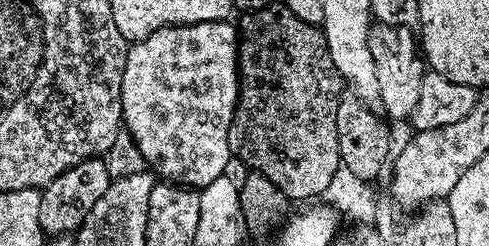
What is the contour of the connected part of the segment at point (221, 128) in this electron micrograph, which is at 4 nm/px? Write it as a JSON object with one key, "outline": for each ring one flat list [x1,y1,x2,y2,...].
{"outline":[[225,19,222,21,203,21,193,25,167,25,162,27,150,35,146,35,140,41,131,42,122,71,122,95,120,96,122,125,134,139,134,143,138,143,138,151,142,151,145,166,151,167,161,178,167,179,169,182,191,187,197,191,205,189,210,183,214,183,214,179,224,176,226,163,232,158,230,123,234,119,234,111,240,98,240,66,238,64,240,60,240,42,237,26,233,22,231,25,230,22,231,20]]}

